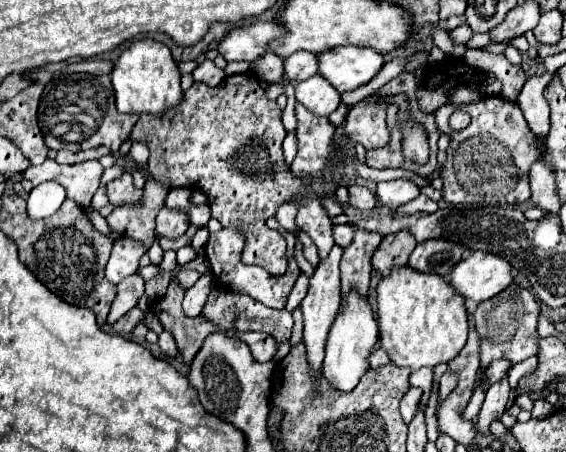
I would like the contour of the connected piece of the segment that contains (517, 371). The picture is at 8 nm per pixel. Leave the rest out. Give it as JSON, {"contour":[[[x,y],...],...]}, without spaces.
{"contour":[[[531,356],[528,359],[524,360],[521,363],[515,364],[512,366],[512,368],[508,372],[508,381],[511,386],[511,396],[509,398],[509,401],[506,405],[506,410],[508,410],[515,401],[516,394],[515,394],[515,388],[519,382],[519,380],[525,376],[526,374],[529,374],[537,368],[538,360],[537,356]]]}

